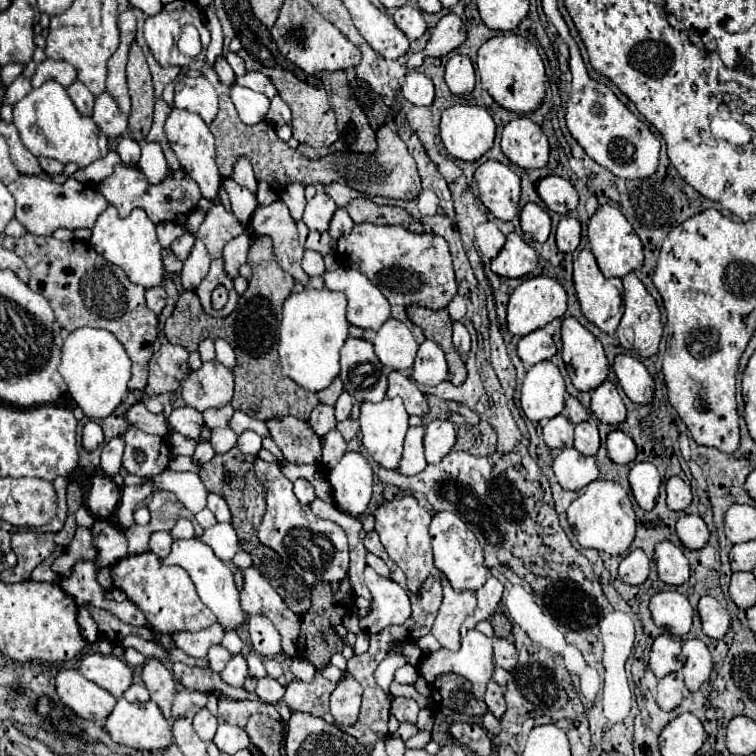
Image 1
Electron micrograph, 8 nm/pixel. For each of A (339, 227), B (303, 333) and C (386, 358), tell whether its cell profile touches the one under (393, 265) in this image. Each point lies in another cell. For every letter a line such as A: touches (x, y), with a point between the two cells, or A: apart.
A: touches (346, 233)
B: apart
C: touches (399, 320)

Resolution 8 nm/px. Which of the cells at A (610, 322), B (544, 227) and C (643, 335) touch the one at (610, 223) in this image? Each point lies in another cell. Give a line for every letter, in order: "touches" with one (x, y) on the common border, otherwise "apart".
A: touches (598, 265)
B: apart
C: touches (628, 273)

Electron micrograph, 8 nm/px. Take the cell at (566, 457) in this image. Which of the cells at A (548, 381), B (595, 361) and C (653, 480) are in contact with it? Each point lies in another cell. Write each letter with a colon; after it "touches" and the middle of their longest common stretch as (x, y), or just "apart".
A: apart
B: apart
C: apart

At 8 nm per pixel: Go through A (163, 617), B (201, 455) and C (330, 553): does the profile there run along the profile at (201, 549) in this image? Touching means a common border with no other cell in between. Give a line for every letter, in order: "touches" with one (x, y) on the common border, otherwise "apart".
A: touches (194, 587)
B: apart
C: apart

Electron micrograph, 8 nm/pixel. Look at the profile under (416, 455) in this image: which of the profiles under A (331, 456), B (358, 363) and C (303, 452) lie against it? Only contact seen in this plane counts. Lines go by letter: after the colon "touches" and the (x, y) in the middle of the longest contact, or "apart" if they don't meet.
A: apart
B: apart
C: apart

